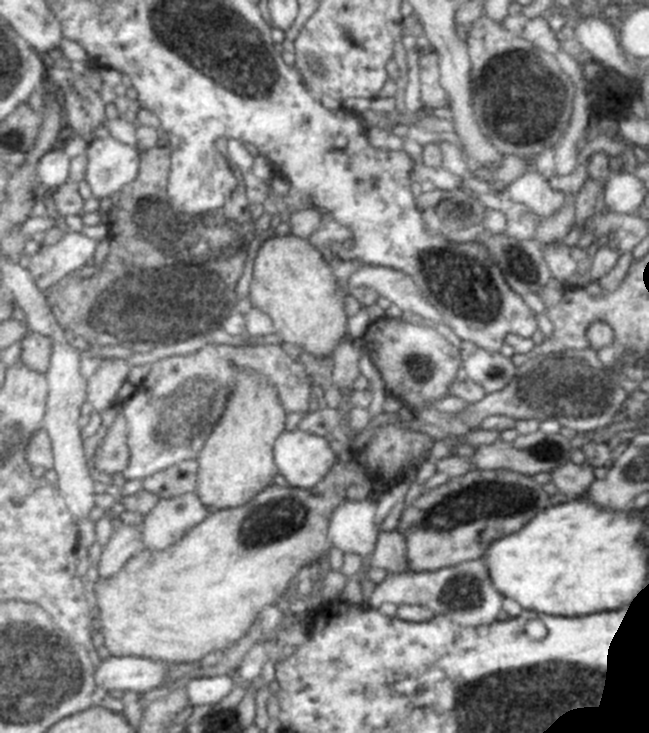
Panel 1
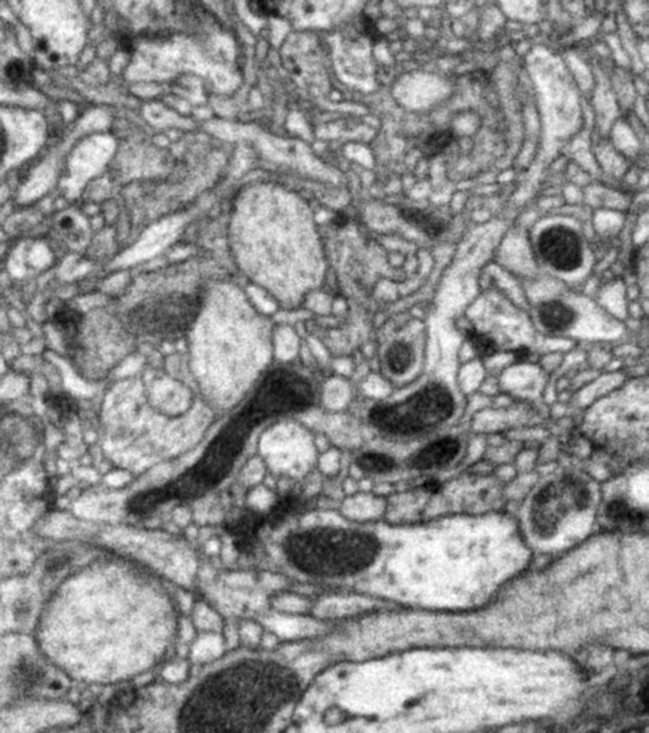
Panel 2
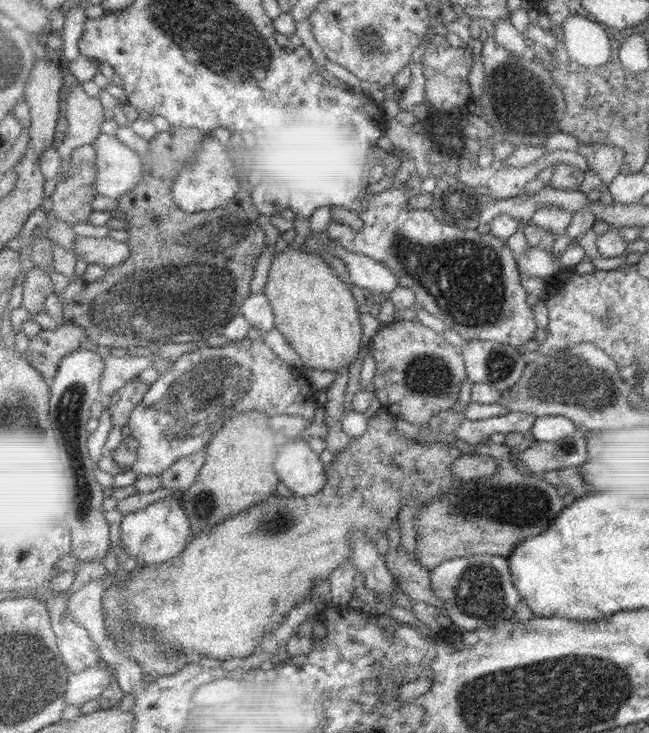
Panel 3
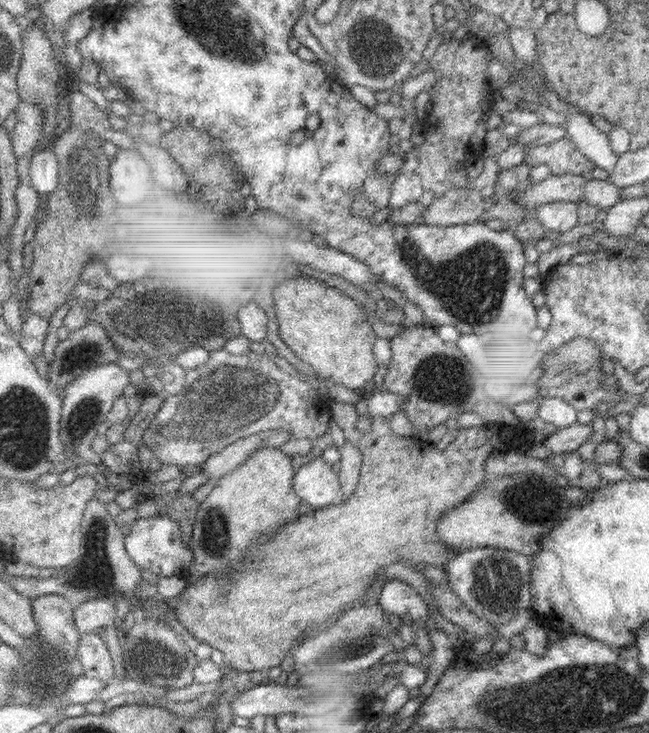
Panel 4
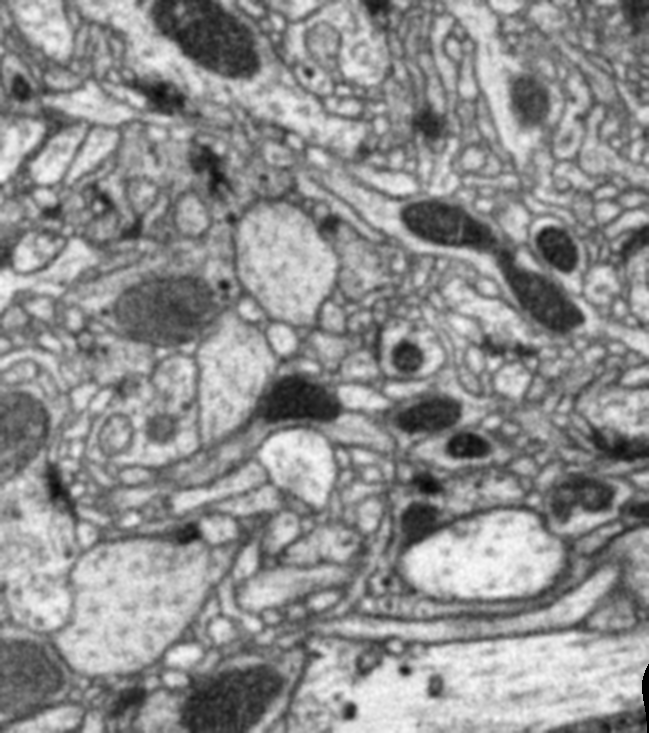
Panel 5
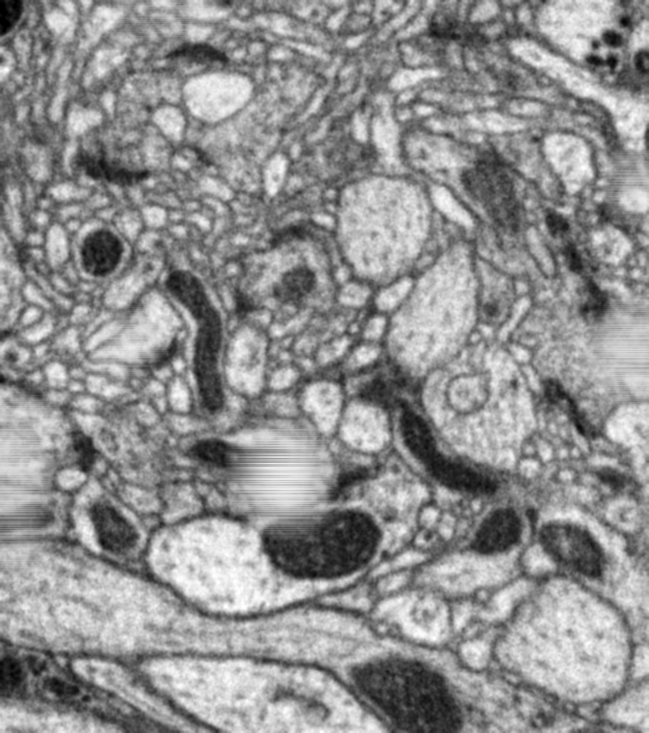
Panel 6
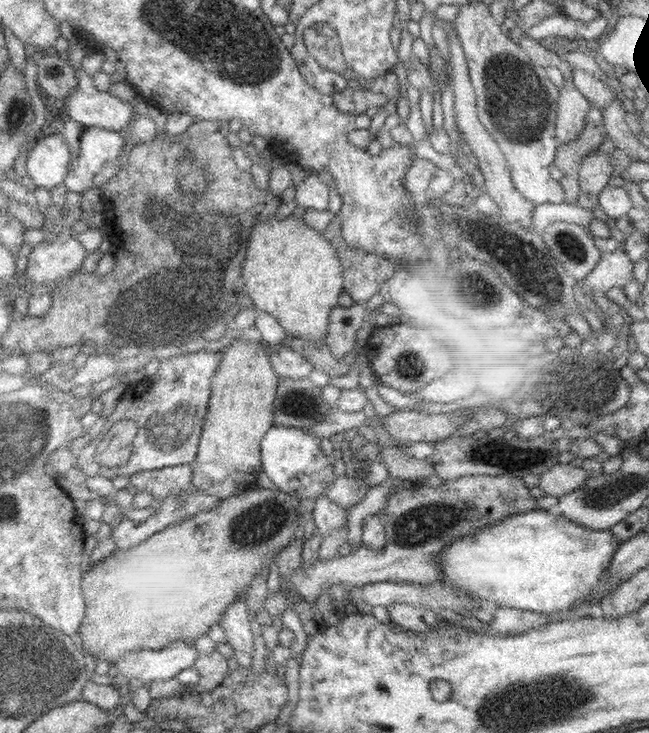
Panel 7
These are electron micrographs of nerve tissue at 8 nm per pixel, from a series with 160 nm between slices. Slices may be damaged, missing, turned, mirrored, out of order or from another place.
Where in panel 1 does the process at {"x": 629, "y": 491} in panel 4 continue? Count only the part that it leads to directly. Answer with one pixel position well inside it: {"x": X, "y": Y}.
{"x": 573, "y": 559}

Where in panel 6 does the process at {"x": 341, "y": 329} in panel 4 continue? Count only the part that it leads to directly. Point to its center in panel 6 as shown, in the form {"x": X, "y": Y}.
{"x": 383, "y": 221}

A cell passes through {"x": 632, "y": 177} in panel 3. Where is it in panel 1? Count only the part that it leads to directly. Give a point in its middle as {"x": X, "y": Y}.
{"x": 622, "y": 193}

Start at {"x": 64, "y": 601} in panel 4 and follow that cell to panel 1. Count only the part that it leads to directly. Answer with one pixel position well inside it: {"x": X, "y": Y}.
{"x": 27, "y": 671}

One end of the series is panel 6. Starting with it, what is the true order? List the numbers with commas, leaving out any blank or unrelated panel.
6, 2, 5, 7, 1, 3, 4

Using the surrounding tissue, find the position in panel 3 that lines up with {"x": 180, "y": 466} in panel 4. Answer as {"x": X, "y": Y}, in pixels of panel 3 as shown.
{"x": 168, "y": 455}

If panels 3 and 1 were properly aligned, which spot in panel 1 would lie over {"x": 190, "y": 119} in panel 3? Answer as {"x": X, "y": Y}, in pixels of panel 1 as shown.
{"x": 194, "y": 127}

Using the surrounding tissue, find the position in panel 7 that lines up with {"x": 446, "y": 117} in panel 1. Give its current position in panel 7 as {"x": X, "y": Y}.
{"x": 449, "y": 107}

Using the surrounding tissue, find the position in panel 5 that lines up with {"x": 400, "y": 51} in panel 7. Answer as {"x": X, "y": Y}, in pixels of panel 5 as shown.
{"x": 404, "y": 57}

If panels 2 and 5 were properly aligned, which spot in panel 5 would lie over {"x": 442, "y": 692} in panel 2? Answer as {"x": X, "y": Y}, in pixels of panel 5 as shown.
{"x": 444, "y": 691}

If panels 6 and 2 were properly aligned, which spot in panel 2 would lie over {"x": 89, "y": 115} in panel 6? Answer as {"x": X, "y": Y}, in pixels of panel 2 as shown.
{"x": 560, "y": 113}

